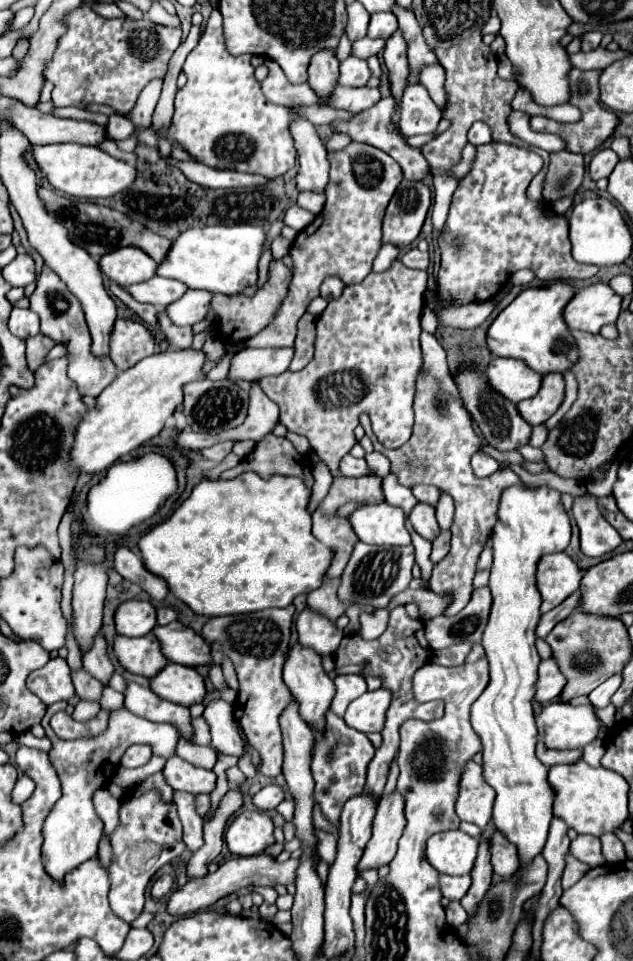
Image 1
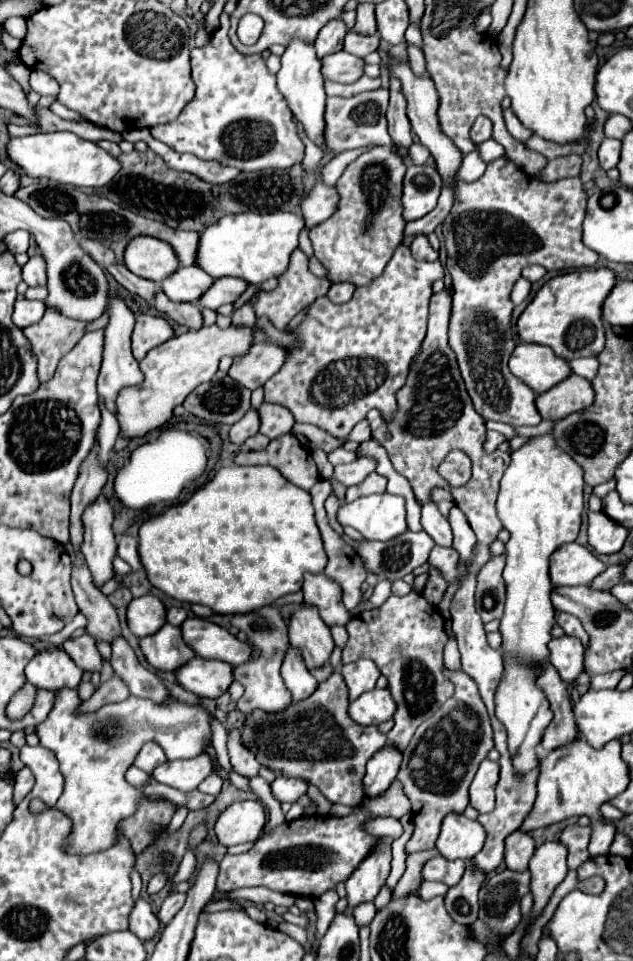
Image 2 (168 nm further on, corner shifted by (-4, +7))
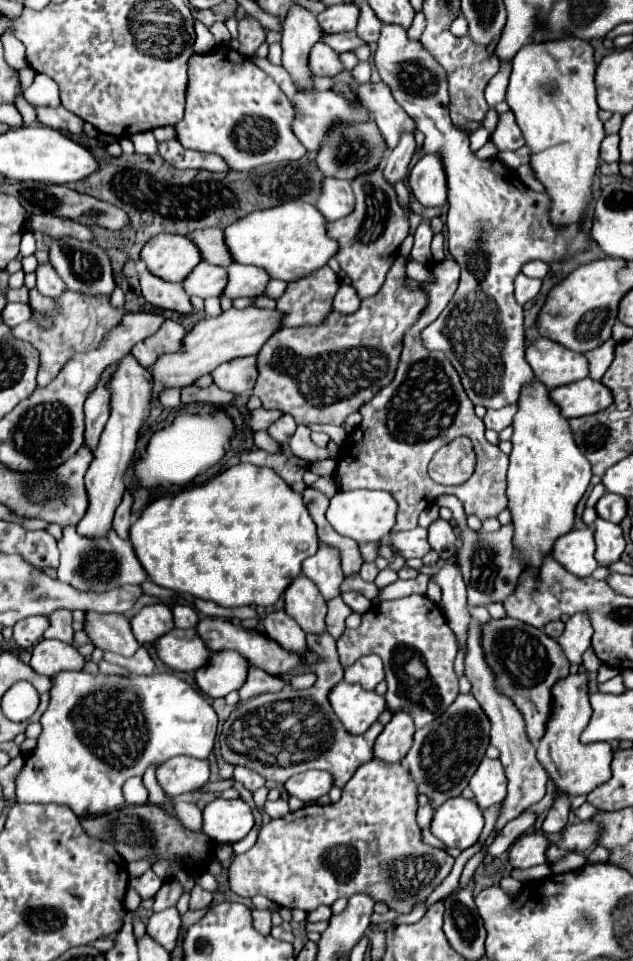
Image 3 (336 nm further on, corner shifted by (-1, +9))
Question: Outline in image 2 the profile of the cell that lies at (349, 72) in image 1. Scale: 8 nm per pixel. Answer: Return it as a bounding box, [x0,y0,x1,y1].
[322,50,366,84]

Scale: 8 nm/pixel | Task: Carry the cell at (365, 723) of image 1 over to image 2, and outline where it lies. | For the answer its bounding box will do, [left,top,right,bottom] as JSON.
[348,688,396,726]

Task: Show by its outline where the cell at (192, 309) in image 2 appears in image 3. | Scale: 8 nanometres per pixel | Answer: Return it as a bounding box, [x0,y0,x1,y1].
[141,270,193,314]

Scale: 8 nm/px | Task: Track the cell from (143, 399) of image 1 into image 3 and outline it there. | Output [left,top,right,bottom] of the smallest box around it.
[151,304,285,398]

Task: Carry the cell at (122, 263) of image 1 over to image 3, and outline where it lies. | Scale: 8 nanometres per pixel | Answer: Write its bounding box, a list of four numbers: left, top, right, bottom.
[141,234,203,282]

